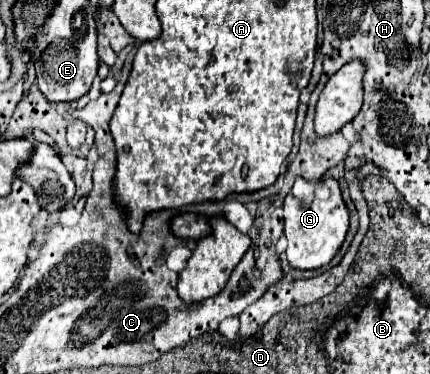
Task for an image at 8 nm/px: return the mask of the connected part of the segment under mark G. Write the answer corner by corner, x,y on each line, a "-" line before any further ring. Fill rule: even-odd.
298,178
284,200
284,236
288,238
286,260
292,268
314,270
330,264
338,254
348,232
348,208
342,200
340,184
334,178
328,178
320,184
312,184
304,178
-
320,192
328,192
322,196

